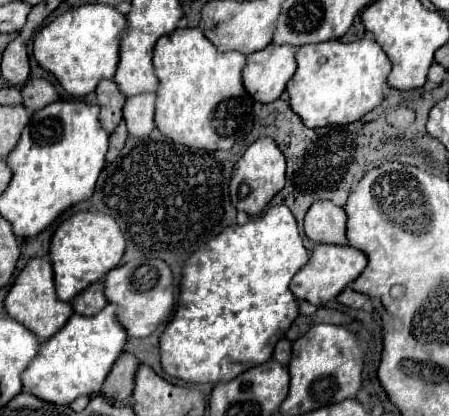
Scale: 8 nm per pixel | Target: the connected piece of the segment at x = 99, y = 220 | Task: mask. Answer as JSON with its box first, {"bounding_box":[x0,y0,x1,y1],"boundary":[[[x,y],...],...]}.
{"bounding_box":[49,211,125,301],"boundary":[[[79,211],[69,219],[61,221],[49,245],[57,297],[63,301],[71,301],[75,295],[79,295],[79,291],[83,291],[91,283],[101,281],[113,267],[117,267],[123,253],[125,239],[111,215]]]}

